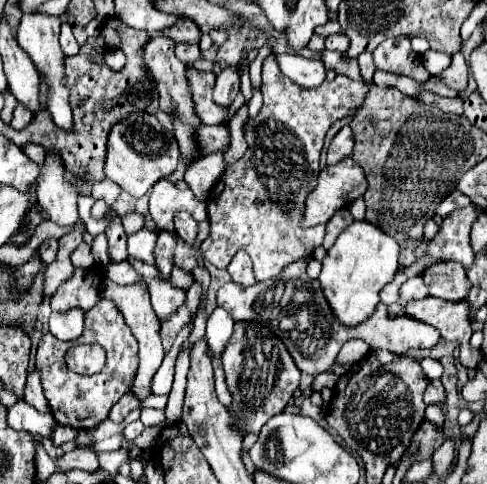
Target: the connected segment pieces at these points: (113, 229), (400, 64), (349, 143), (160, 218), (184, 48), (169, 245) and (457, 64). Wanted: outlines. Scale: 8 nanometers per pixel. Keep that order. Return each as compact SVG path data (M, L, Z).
M118 215L114 217L105 234L108 239L108 253L111 262L118 263L127 260L127 236Z
M386 39L374 51L374 63L382 71L396 75L408 75L416 81L428 81L430 73L410 47L410 39Z
M346 125L346 127L342 127L338 131L338 135L330 143L330 149L328 149L328 165L336 165L342 159L350 157L352 155L352 149L354 149L354 139L352 139L350 127Z
M163 178L152 188L150 215L160 229L174 232L172 218L177 210L188 211L198 223L208 218L207 204L196 201L191 189L179 190L169 179Z
M178 43L176 45L176 57L180 61L196 61L200 59L200 47L198 45L190 45L190 43Z
M162 231L154 247L154 267L160 279L170 279L174 267L174 247L176 247L176 235Z
M462 53L452 55L452 65L440 75L440 79L448 87L456 89L458 93L462 93L468 87L468 65L466 65L466 59Z

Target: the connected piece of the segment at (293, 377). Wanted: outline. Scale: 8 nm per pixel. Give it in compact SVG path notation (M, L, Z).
M234 323L234 333L222 353L222 365L228 379L228 389L234 397L230 415L234 419L240 417L250 433L260 433L262 425L288 405L292 393L300 385L300 369L292 361L284 343L266 327L260 327L260 323Z

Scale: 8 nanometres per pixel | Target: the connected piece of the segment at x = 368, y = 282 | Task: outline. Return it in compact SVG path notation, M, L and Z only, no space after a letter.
M354 221L328 249L326 257L322 259L318 281L340 325L356 327L374 313L376 305L380 303L380 289L392 281L396 271L398 243L390 235L384 235L384 231L380 231L378 227L372 227L368 221Z

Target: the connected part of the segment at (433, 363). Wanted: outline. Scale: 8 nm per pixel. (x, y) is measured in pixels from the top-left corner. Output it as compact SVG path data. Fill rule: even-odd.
M420 359L420 365L422 365L428 379L436 379L436 377L440 379L442 377L442 365L436 359Z

